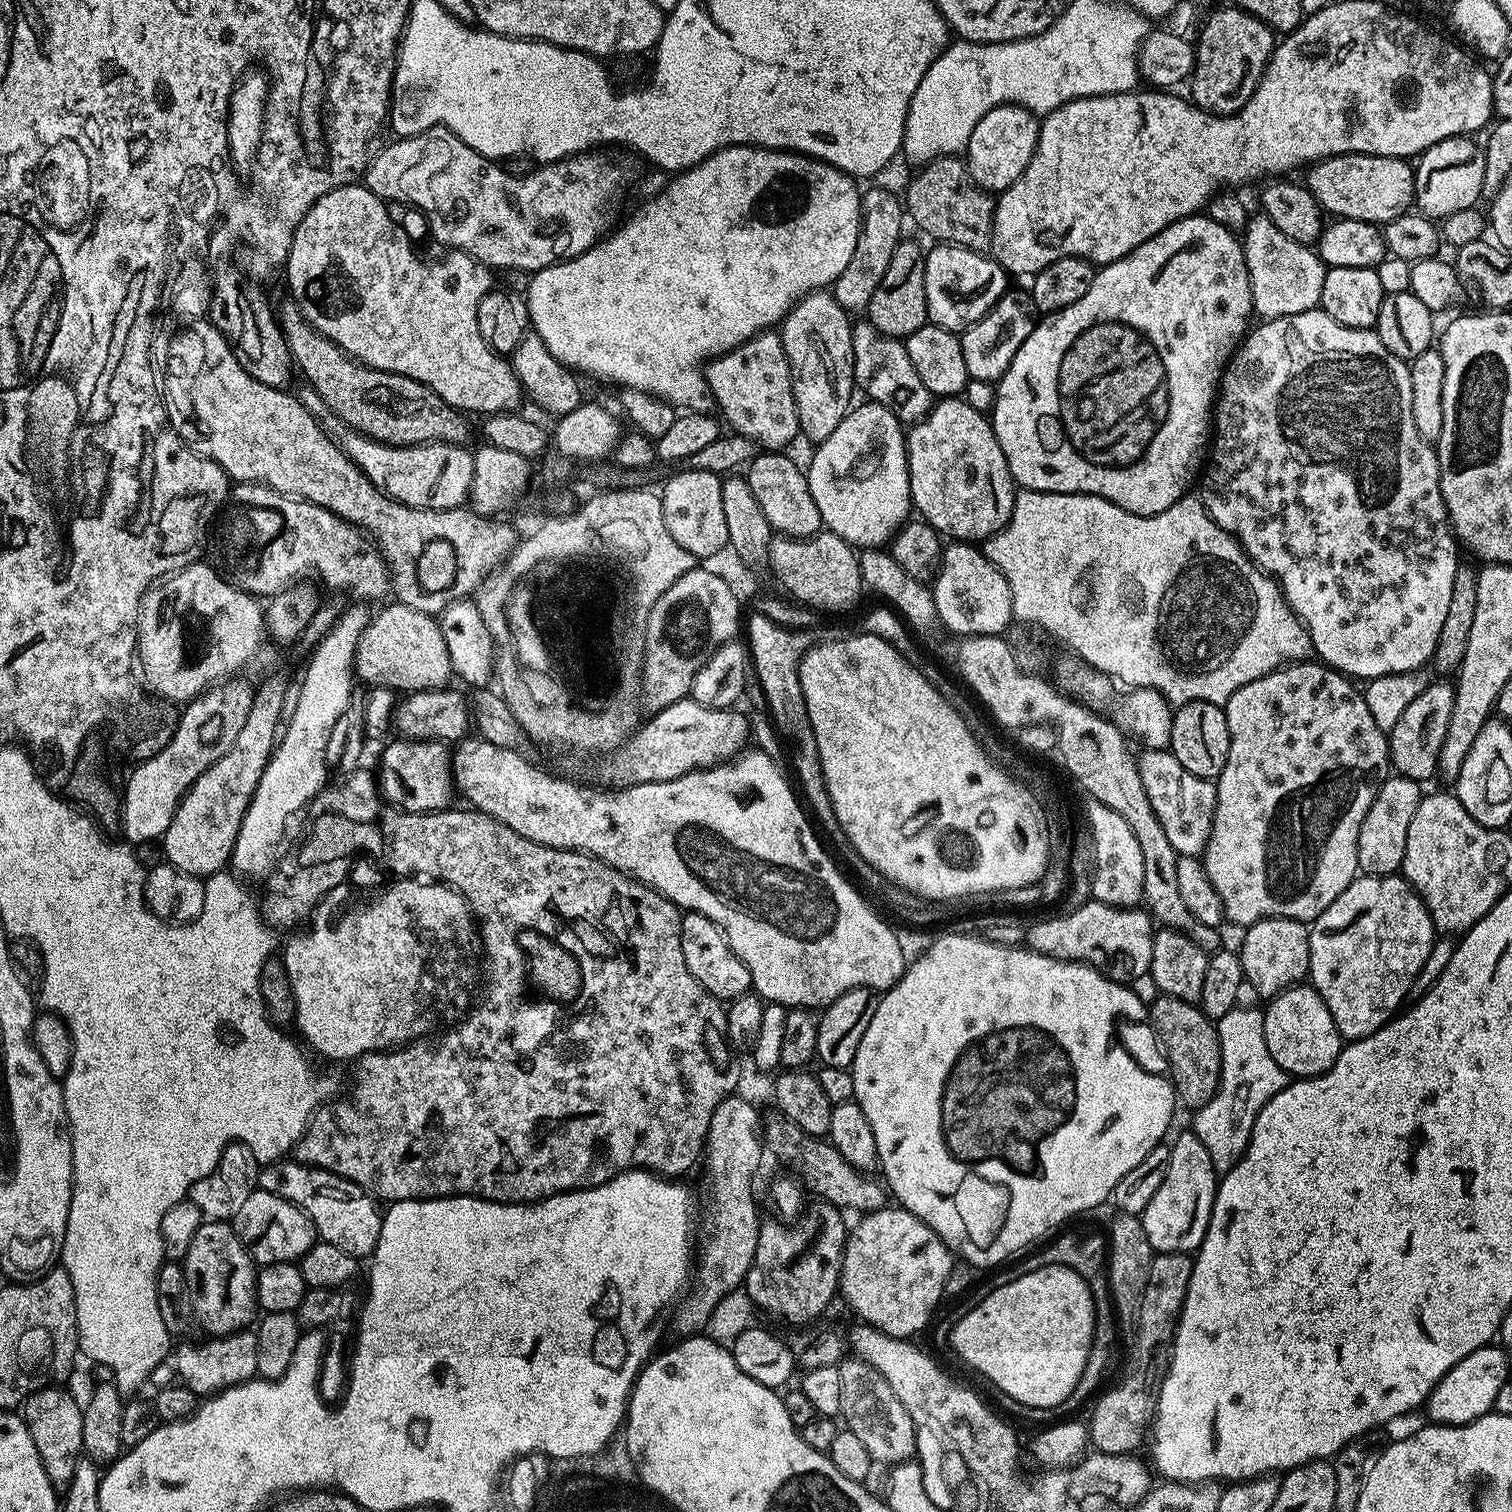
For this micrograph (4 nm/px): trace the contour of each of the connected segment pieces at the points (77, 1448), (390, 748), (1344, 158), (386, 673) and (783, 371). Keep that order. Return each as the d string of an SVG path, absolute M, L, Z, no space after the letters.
M49 1386L38 1390L22 1405L24 1425L30 1430L30 1438L34 1438L34 1446L38 1446L38 1458L42 1458L46 1478L50 1478L53 1488L57 1490L67 1489L69 1482L74 1478L74 1470L82 1459L83 1417L81 1401L76 1401L64 1386Z
M389 739L380 760L378 784L385 801L411 814L438 812L449 807L454 793L453 757L443 743L434 740Z
M1349 152L1317 160L1307 169L1306 187L1325 213L1345 220L1365 220L1383 226L1389 220L1404 215L1416 198L1414 168L1407 159L1398 156L1367 156L1364 152Z
M392 602L389 608L382 609L377 616L375 613L369 619L356 651L354 672L359 679L361 676L368 686L390 688L400 694L431 692L433 688L445 687L449 683L447 680L454 676L439 623L429 613L419 612L416 608L399 602Z
M765 330L737 346L733 352L725 352L711 361L706 368L706 379L723 423L727 427L729 424L732 427L729 429L735 435L745 436L769 452L783 450L795 436L800 435L792 393L791 368L775 331Z

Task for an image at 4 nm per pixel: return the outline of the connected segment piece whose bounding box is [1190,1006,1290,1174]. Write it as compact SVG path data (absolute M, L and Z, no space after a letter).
M1234 1007L1230 1014L1215 1021L1215 1025L1222 1058L1220 1085L1210 1102L1195 1109L1196 1121L1190 1124L1190 1128L1202 1146L1206 1146L1210 1162L1214 1162L1217 1173L1223 1174L1231 1171L1243 1158L1262 1106L1266 1106L1274 1094L1278 1094L1290 1083L1290 1077L1282 1070L1282 1066L1278 1066L1278 1062L1274 1062L1266 1046L1264 1014L1259 1007Z

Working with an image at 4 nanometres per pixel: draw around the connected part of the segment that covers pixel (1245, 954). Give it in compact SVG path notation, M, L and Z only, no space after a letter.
M1274 916L1270 920L1259 920L1243 929L1244 941L1238 945L1240 965L1244 971L1247 987L1253 988L1263 998L1277 996L1288 988L1295 988L1300 979L1308 976L1310 962L1309 925L1298 920L1285 920Z

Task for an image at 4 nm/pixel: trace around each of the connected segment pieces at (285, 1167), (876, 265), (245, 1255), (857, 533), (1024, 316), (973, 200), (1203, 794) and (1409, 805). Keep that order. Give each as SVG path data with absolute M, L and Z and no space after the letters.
M284 1158L263 1165L256 1176L256 1182L259 1191L278 1194L278 1198L286 1198L302 1209L314 1222L317 1237L323 1243L338 1246L338 1250L346 1250L346 1254L357 1258L368 1258L375 1252L380 1237L381 1205L371 1195L355 1196L347 1192L352 1190L349 1190L348 1181L341 1176L334 1176L323 1168L301 1164L295 1158Z
M864 188L860 197L860 233L854 246L854 254L850 254L850 262L846 262L846 270L831 285L830 293L837 300L838 306L849 314L863 313L867 309L870 298L874 298L874 290L878 290L878 282L882 282L882 274L886 274L886 266L890 266L890 258L900 245L900 216L902 220L902 200L888 188Z
M204 1222L190 1242L190 1250L185 1254L182 1267L184 1269L184 1287L190 1311L202 1327L213 1337L230 1336L249 1327L252 1319L257 1319L258 1305L256 1302L257 1265L248 1249L236 1237L235 1227L228 1222Z
M873 402L865 403L860 405L857 403L849 411L848 415L842 418L842 422L838 422L838 430L834 430L834 434L830 434L830 438L823 440L815 449L807 478L808 485L810 486L810 494L814 498L814 506L818 506L821 525L827 531L833 532L835 536L842 538L846 543L855 546L857 549L876 550L881 546L887 545L892 537L900 531L905 521L909 519L908 512L911 513L913 511L913 506L912 495L910 494L910 478L908 477L908 450L906 447L905 429L902 427L900 420L886 406Z
M1005 291L998 303L981 320L959 333L962 358L966 358L966 370L973 380L999 381L1010 366L1014 354L1018 354L1018 346L1030 338L1034 327L1032 297L1027 291L1012 291Z
M939 156L936 160L931 160L929 164L923 165L919 169L920 172L908 184L908 193L903 193L902 200L906 205L906 216L913 220L922 231L928 236L933 236L933 241L943 242L946 244L957 244L959 248L968 248L971 252L987 253L992 247L992 213L994 211L994 200L989 193L985 192L983 188L977 188L972 182L972 175L968 172L967 163L963 159L954 156Z
M1150 748L1139 753L1136 765L1142 778L1142 787L1146 789L1146 798L1150 798L1150 806L1154 806L1154 814L1158 822L1162 822L1162 830L1166 830L1166 838L1170 838L1170 846L1174 846L1177 854L1182 856L1200 856L1208 843L1208 831L1212 828L1212 815L1216 809L1216 785L1213 781L1203 780L1178 762L1171 751L1163 748Z
M1392 774L1375 789L1376 797L1362 818L1362 830L1358 830L1358 869L1365 876L1395 876L1404 867L1406 858L1406 833L1410 831L1410 822L1414 819L1414 810L1418 810L1422 799L1421 781L1411 780L1399 774Z

